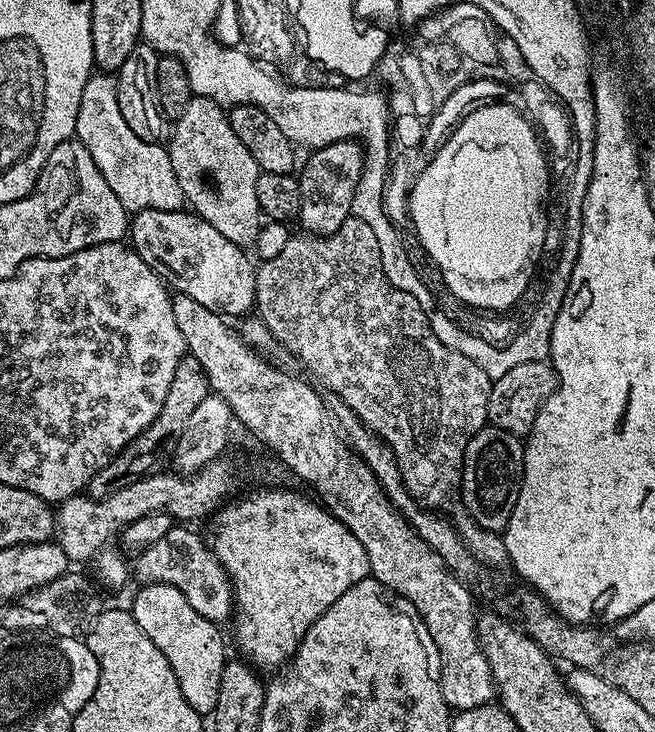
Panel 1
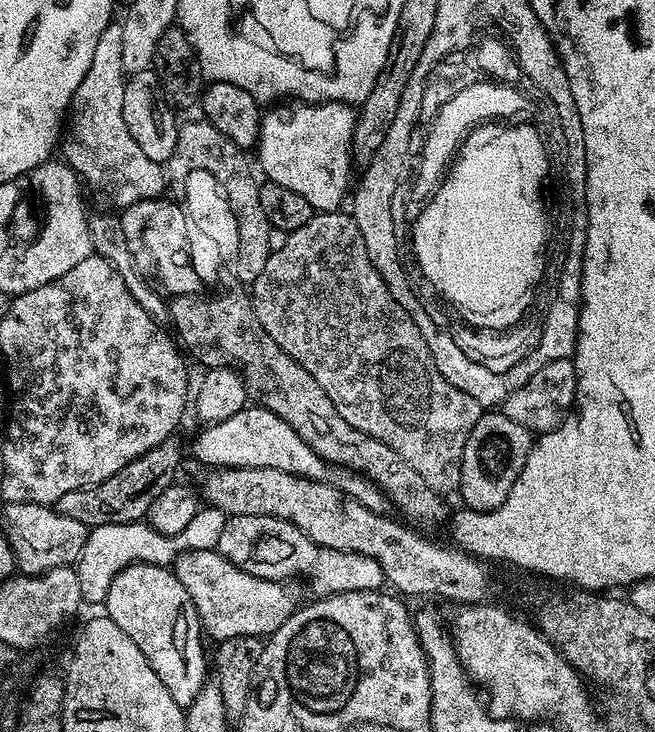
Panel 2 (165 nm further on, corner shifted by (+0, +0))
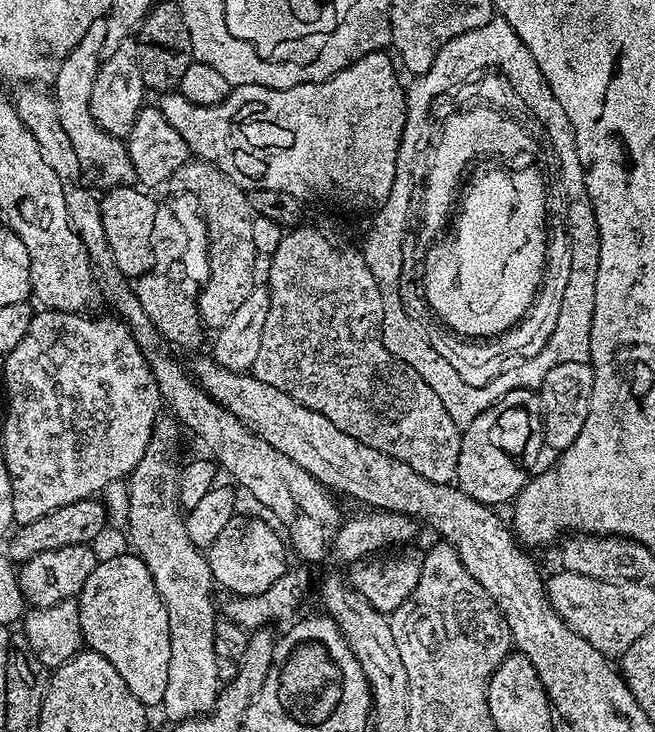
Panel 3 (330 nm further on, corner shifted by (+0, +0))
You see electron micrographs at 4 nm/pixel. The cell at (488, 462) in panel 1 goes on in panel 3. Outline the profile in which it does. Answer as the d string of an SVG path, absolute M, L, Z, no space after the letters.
M521 387L510 390L463 429L455 483L470 498L489 506L515 501L528 484L530 472L508 452L540 452L545 448L539 391Z

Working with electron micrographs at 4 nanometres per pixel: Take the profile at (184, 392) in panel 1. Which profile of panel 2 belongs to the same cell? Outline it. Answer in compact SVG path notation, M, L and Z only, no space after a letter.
M169 438L158 446L146 450L146 454L134 458L134 462L122 466L118 474L92 485L91 488L70 490L70 494L62 494L62 498L58 498L54 507L66 518L82 522L89 530L118 522L144 520L150 510L150 502L154 502L154 498L158 498L158 494L162 494L166 486L174 483L179 468L180 444L176 438Z

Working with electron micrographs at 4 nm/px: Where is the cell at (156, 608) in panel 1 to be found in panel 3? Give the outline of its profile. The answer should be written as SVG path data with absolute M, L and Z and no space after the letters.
M135 554L127 555L112 556L109 560L101 559L90 574L90 578L86 578L84 588L78 597L80 625L84 644L91 651L100 652L108 660L115 661L126 673L126 679L132 685L133 692L144 701L145 705L150 706L154 700L163 701L168 686L172 654L171 619L168 616L168 607L160 596L158 586L146 562Z

